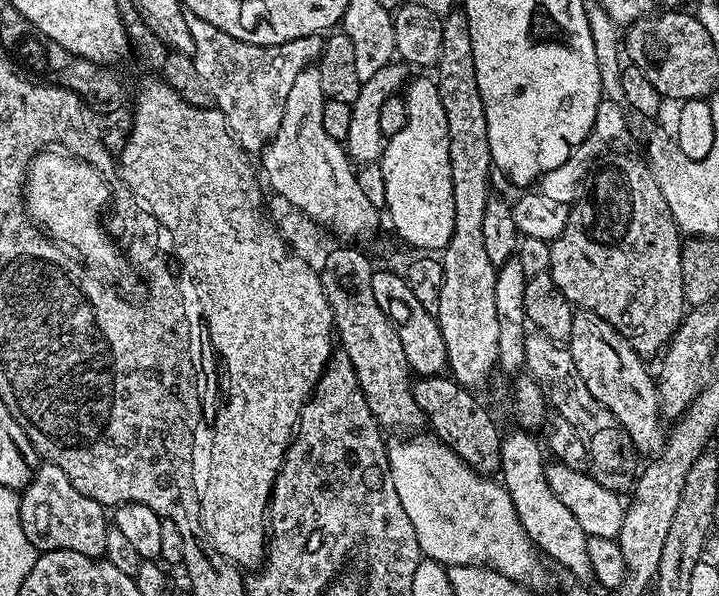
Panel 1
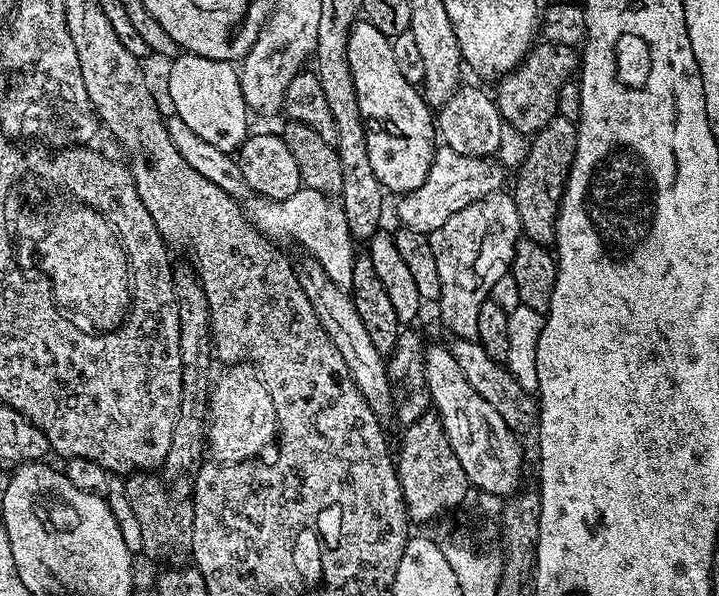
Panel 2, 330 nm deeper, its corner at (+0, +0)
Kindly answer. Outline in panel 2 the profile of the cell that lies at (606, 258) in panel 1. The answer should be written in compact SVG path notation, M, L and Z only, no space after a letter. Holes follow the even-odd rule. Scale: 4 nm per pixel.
M557 114L531 137L529 144L532 145L516 172L516 185L510 188L510 195L518 210L521 233L529 240L548 246L556 239L556 212L560 208L564 179L568 177L576 149L575 123Z

